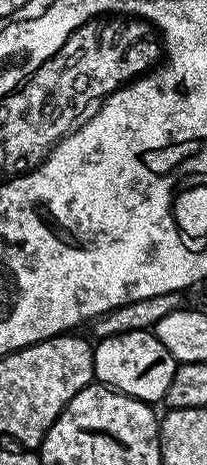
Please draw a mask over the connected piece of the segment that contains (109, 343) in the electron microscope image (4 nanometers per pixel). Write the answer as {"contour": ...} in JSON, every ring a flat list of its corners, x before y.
{"contour":[[147,329,103,337,93,345,94,378,118,393,146,403,164,402,167,387,171,387,171,375,175,375,178,364,171,351,159,343,156,332]]}

